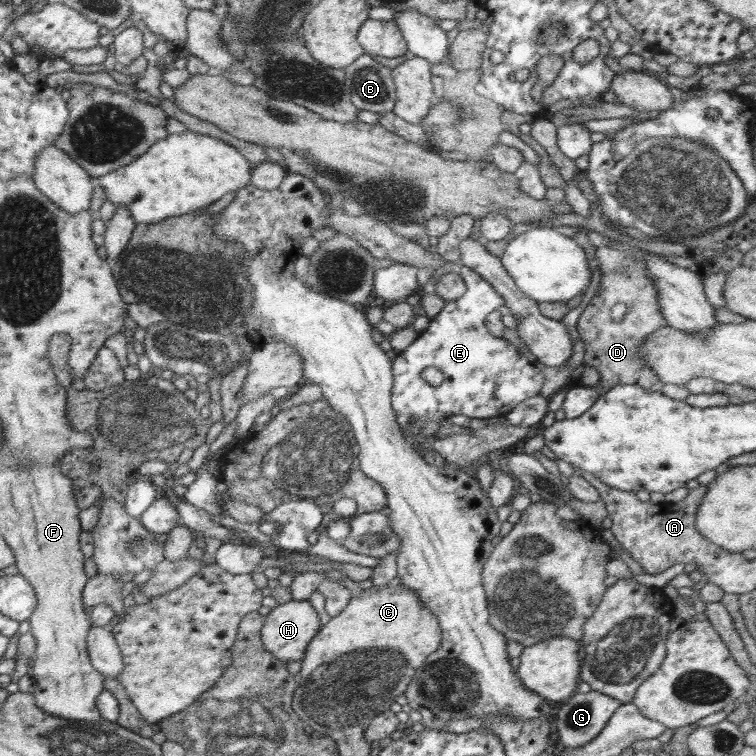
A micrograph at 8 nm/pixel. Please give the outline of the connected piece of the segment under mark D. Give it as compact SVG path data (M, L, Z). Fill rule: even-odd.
M606 246L597 248L596 259L601 270L598 290L577 323L578 334L584 340L584 365L596 368L600 374L600 381L594 388L601 396L618 384L634 384L644 391L660 391L664 384L656 372L644 364L644 358L638 358L640 345L644 345L646 337L668 325L660 312L656 286L648 276L648 268L625 253ZM618 304L624 306L626 312L621 320L614 320L612 308Z

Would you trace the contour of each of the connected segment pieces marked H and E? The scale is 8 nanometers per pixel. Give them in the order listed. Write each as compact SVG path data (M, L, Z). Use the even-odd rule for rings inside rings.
M292 600L272 608L272 612L265 616L265 622L261 629L261 642L265 650L272 654L272 657L285 664L302 661L308 643L318 634L320 628L317 612L311 604L308 601Z
M466 266L457 270L467 286L465 293L442 308L436 318L430 319L427 330L391 360L392 408L402 431L412 440L433 443L440 424L454 415L505 416L520 402L540 395L543 388L544 374L534 363L506 339L493 336L484 325L490 312L506 304L504 297L475 270ZM428 366L444 373L445 380L437 388L422 379L422 370ZM412 418L418 420L418 425L410 422Z

